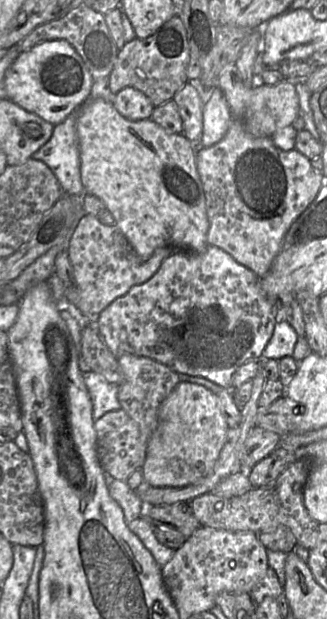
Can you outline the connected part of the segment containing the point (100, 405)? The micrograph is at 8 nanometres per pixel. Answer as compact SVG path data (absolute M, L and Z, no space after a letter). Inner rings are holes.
M84 371L83 379L92 401L95 420L107 412L121 409L117 384L93 371Z

